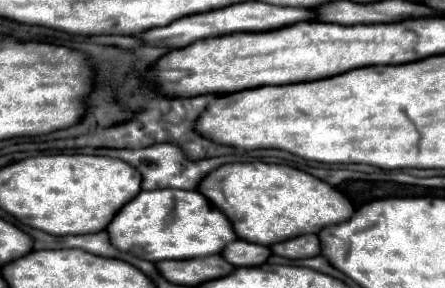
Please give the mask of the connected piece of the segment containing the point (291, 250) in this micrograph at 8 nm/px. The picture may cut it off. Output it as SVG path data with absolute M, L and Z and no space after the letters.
M297 236L293 240L285 240L281 244L273 244L271 252L277 256L285 256L291 260L311 258L321 254L321 240L319 236Z

